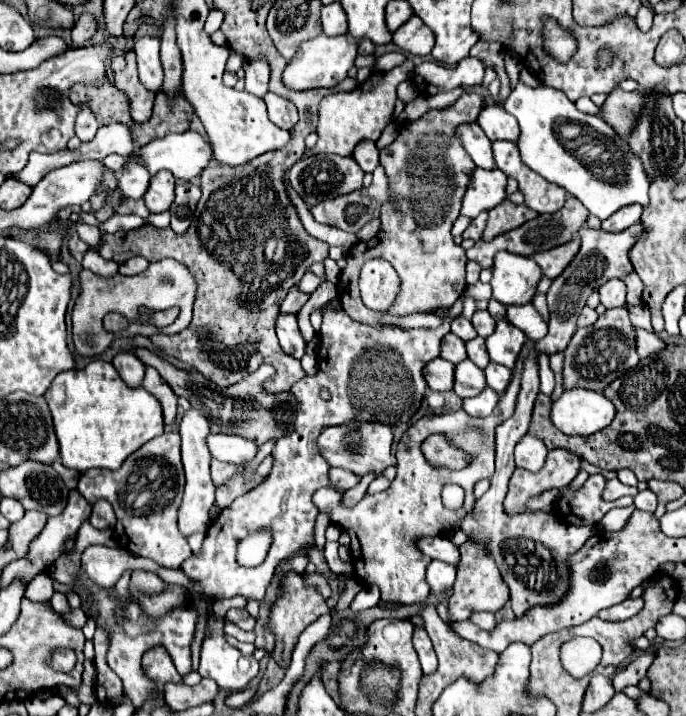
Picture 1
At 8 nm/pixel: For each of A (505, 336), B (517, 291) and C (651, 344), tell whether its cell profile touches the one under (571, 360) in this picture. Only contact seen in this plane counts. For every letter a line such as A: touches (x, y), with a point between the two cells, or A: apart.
A: apart
B: apart
C: touches (634, 343)

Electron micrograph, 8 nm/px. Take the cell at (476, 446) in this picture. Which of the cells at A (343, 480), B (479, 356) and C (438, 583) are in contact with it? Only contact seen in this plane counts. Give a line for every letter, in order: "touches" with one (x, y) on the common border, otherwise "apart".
A: touches (336, 487)
B: apart
C: touches (425, 577)

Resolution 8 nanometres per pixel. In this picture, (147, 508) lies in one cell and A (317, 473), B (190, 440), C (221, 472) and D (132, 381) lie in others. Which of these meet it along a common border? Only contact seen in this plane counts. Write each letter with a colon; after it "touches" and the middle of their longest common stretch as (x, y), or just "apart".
A: touches (185, 560)
B: touches (184, 486)
C: apart
D: apart

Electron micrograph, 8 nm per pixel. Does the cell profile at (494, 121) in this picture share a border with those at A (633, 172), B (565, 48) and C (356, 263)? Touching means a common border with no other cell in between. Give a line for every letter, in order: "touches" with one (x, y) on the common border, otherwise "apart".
A: touches (515, 119)
B: apart
C: touches (479, 114)

